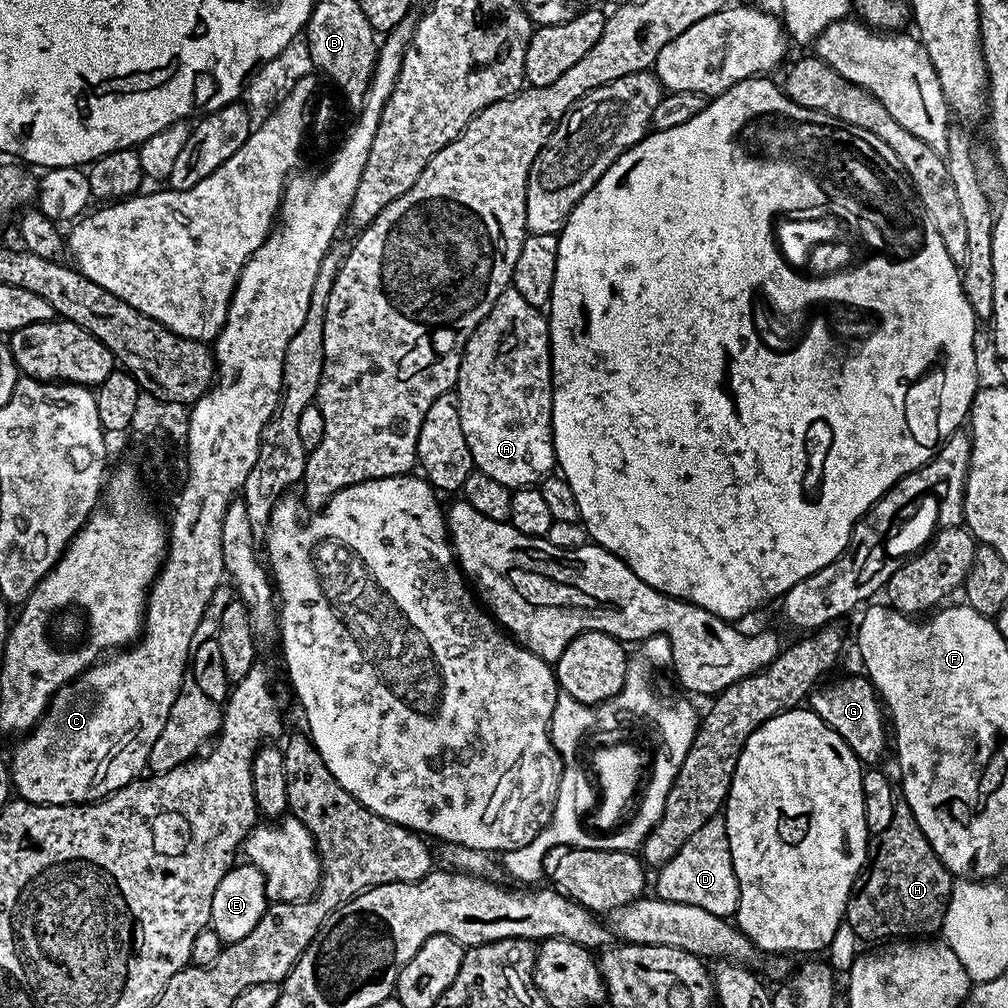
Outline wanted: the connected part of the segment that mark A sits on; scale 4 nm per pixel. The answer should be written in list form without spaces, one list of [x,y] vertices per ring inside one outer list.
[[[510,286],[499,296],[490,314],[466,342],[454,391],[462,418],[462,434],[466,434],[466,446],[470,446],[475,471],[490,474],[490,478],[502,482],[502,486],[515,490],[539,485],[557,467],[552,441],[550,320],[541,309],[530,306],[516,288]]]

